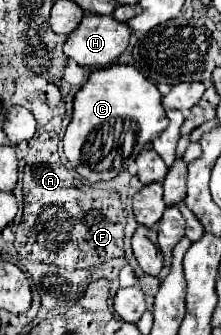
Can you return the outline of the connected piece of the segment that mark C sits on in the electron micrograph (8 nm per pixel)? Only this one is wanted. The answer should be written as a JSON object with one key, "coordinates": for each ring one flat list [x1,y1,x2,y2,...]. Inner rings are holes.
{"coordinates":[[111,65,97,69,77,91,73,119,67,125,63,143,65,157,87,181,109,181,137,157,151,137,169,125,161,105,159,89,131,65]]}

